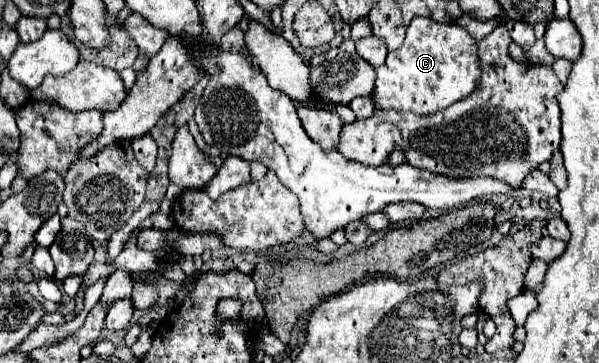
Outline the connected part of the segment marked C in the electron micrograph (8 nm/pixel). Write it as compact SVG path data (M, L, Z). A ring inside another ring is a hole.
M414 17L400 49L388 53L386 63L376 69L376 109L436 113L470 95L480 79L476 41L460 25L442 25L428 17Z

